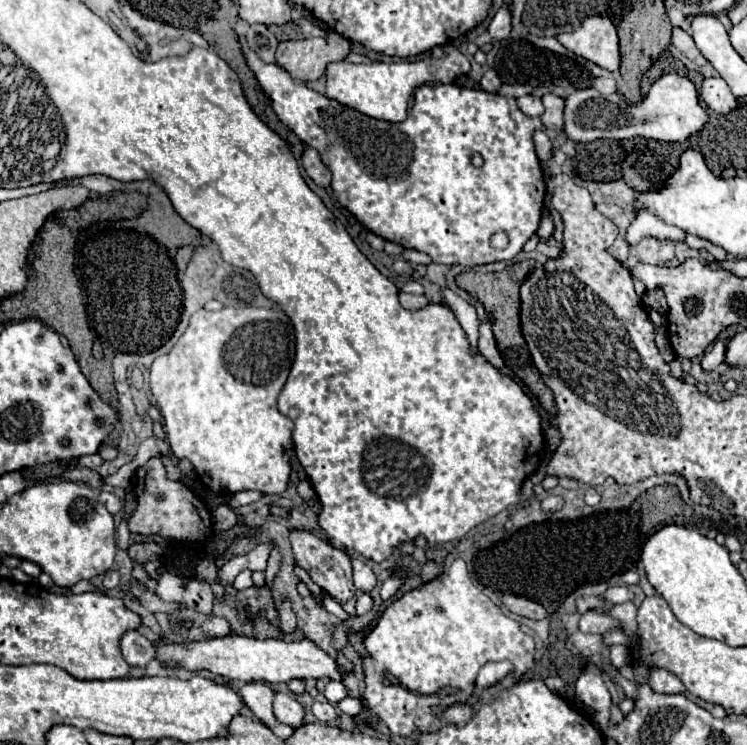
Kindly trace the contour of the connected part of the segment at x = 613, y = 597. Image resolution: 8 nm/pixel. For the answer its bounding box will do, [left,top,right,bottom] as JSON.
[603,586,633,604]

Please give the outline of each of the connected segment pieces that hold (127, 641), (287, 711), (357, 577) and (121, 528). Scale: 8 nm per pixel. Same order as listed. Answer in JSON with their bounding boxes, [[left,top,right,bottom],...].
[[121,632,155,668],[273,694,305,728],[351,552,377,592],[117,518,130,550]]

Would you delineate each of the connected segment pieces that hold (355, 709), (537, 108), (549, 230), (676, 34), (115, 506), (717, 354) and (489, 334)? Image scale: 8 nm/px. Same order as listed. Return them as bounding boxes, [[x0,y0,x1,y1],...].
[[337,698,363,716],[517,94,543,116],[537,214,555,242],[673,28,707,66],[99,492,121,514],[701,338,729,370],[479,322,503,368]]

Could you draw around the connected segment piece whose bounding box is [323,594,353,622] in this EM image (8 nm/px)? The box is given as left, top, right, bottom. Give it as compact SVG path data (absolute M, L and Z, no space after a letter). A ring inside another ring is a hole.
M323 594L323 606L327 608L327 612L329 612L329 614L337 616L337 618L339 618L339 620L343 620L343 622L353 618L351 614L347 614L347 612L345 612L345 610L339 606L339 602L337 602L337 600L333 600L333 598L327 598L325 594Z

